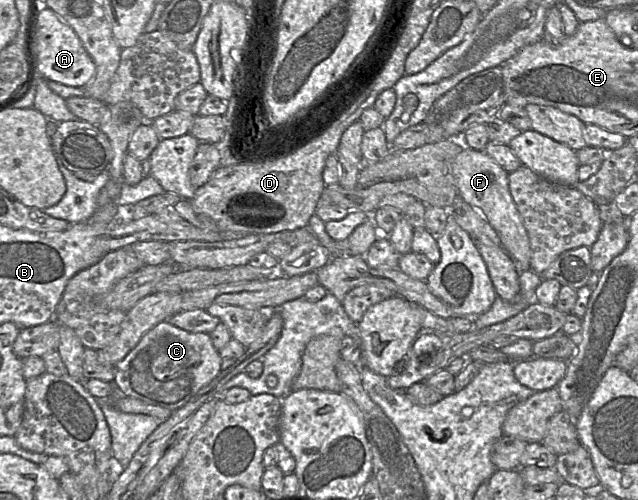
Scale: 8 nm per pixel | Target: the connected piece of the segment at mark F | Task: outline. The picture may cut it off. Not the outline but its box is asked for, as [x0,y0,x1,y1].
[452,148,532,276]

